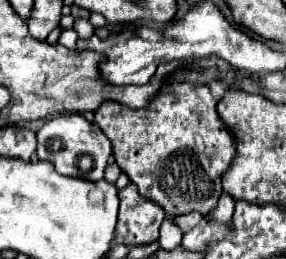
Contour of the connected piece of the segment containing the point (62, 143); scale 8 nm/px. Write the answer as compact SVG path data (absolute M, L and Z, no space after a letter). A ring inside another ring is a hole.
M61 114L47 120L37 132L37 156L39 160L49 160L63 176L101 180L111 156L111 142L97 124L87 122L81 114Z

